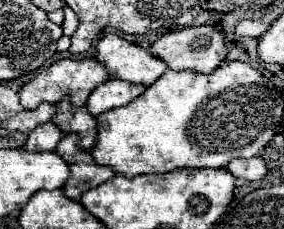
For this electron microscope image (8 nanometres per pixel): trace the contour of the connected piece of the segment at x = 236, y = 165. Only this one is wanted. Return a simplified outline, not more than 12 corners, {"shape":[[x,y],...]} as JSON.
{"shape":[[263,157],[235,159],[227,169],[235,177],[261,181],[267,175]]}

